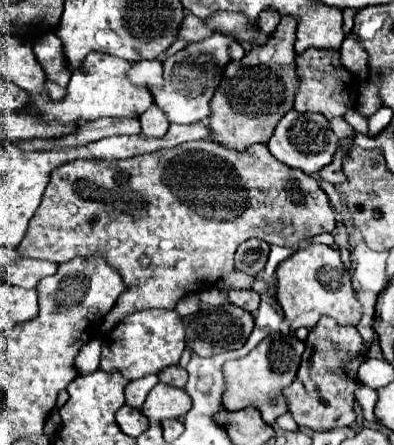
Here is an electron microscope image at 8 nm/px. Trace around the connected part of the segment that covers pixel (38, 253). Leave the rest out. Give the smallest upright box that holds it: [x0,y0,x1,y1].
[17,139,335,331]

